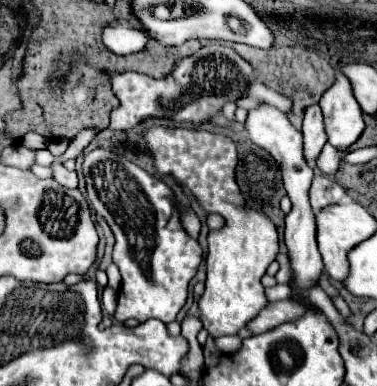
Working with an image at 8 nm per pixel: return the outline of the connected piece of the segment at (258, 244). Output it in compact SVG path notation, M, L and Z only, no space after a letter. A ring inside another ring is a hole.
M153 127L143 137L153 153L159 173L169 173L183 187L189 187L207 213L219 213L225 217L225 227L211 231L207 237L207 277L204 293L198 302L199 318L213 339L221 335L237 335L247 321L255 319L259 311L267 307L261 277L265 275L269 261L277 257L277 229L269 217L263 217L263 213L255 213L243 205L241 191L235 183L237 149L229 137L203 129L181 127Z

